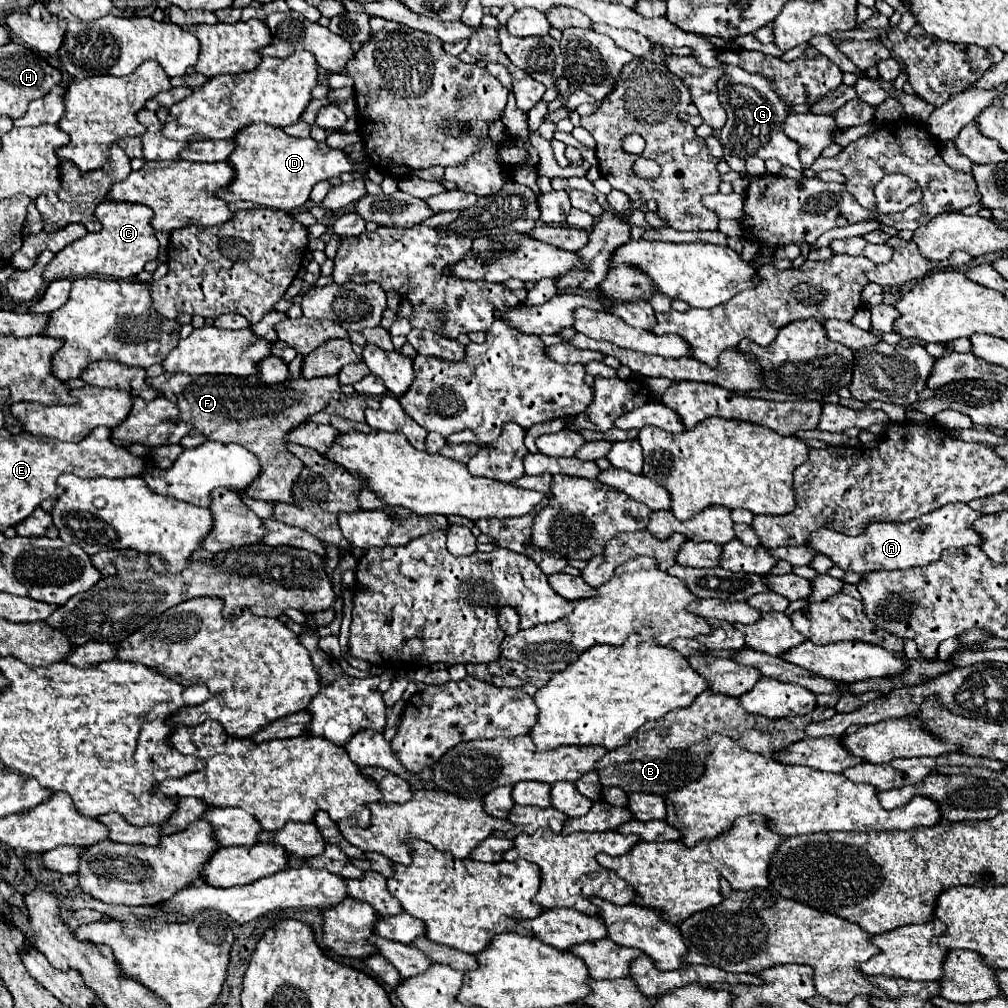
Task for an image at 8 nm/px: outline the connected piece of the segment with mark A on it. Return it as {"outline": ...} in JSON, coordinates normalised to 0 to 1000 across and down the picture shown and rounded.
{"outline":[[[941,499],[922,511],[900,519],[864,519],[854,531],[838,531],[826,525],[814,525],[805,531],[803,543],[820,551],[830,563],[848,568],[864,568],[872,564],[904,564],[930,557],[936,545],[973,541],[973,531],[965,527],[965,517],[973,509],[965,507],[959,499]]]}

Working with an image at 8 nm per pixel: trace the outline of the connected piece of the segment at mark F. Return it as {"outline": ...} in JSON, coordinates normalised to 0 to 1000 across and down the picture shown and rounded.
{"outline":[[[199,372],[193,374],[191,382],[178,392],[176,404],[180,406],[178,418],[189,420],[195,428],[205,432],[205,436],[241,441],[257,453],[261,469],[243,485],[249,495],[287,499],[291,497],[291,481],[303,463],[299,461],[297,453],[287,449],[283,434],[295,422],[307,418],[307,412],[320,408],[330,394],[338,394],[338,382],[332,372],[311,376],[297,374],[277,382],[267,382],[255,372]]]}

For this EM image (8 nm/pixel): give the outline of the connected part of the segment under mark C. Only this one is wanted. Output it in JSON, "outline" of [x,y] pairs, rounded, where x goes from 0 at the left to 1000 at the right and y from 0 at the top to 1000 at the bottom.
{"outline":[[[104,197],[94,207],[94,215],[100,219],[102,227],[98,231],[88,231],[82,237],[66,243],[59,249],[53,259],[45,265],[45,279],[57,277],[72,277],[72,275],[112,275],[112,277],[130,277],[144,267],[148,259],[158,257],[158,239],[154,235],[154,227],[150,223],[152,209],[138,201],[122,201]]]}

